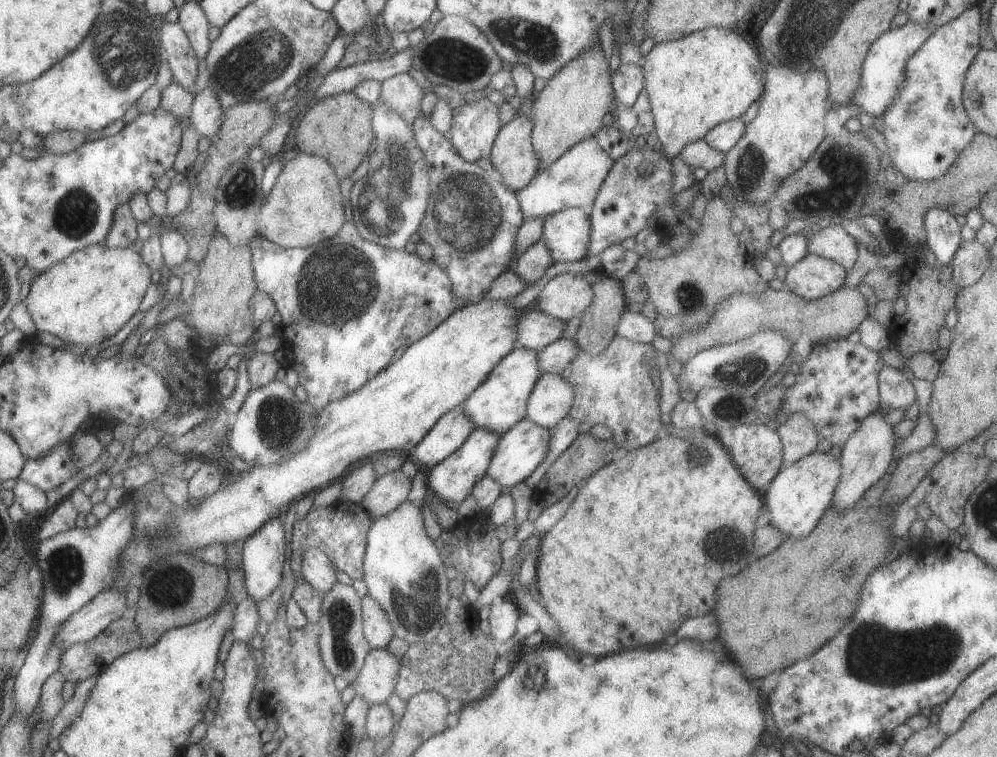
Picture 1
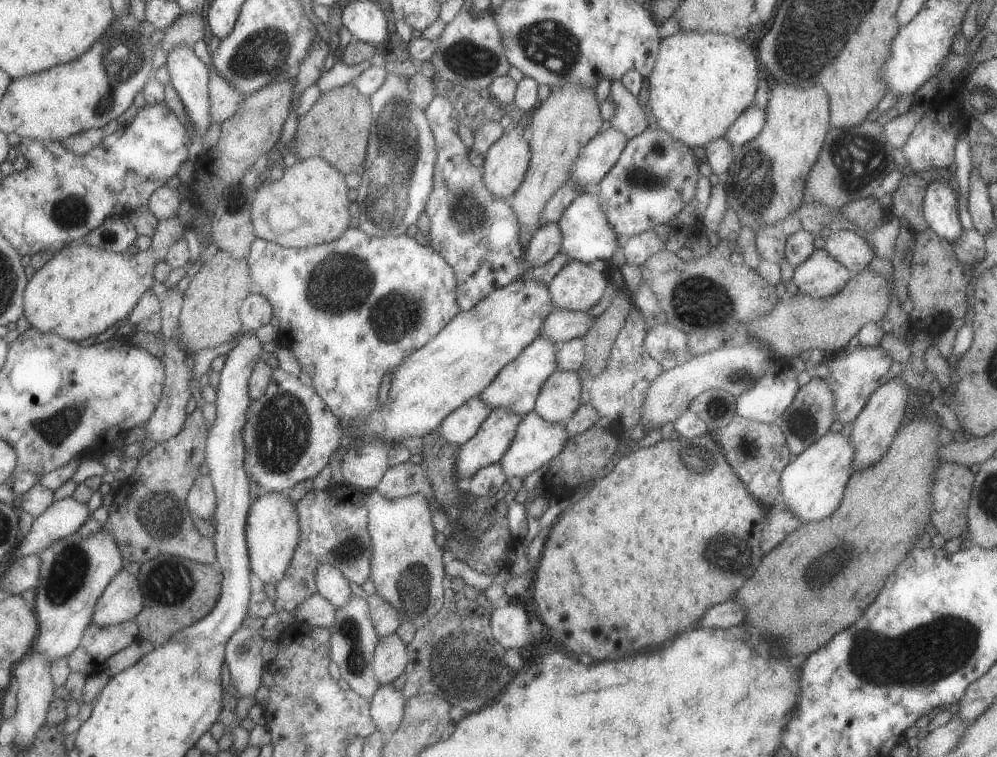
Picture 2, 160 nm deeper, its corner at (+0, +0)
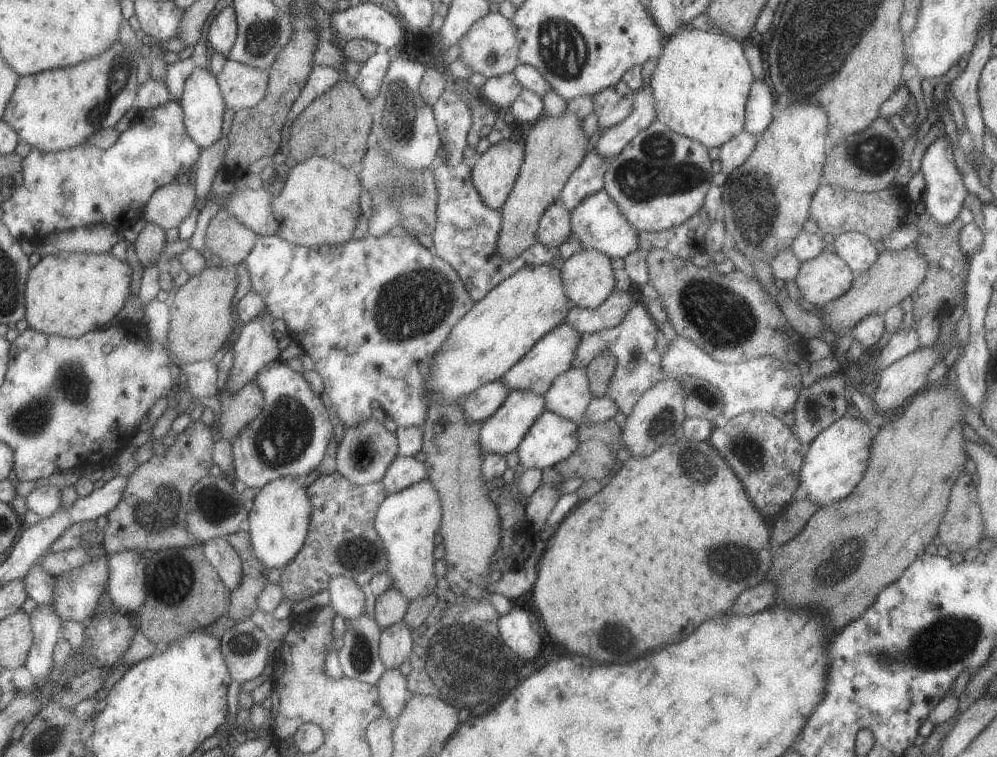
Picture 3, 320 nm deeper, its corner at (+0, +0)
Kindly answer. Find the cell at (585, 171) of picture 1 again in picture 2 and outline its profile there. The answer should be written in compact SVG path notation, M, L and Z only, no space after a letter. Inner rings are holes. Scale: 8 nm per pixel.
M613 127L595 134L589 139L589 142L582 146L578 152L577 158L573 163L572 170L568 175L568 179L573 179L582 190L581 193L589 193L596 191L596 184L613 168L613 165L617 163L617 159L626 145L628 138L625 135Z

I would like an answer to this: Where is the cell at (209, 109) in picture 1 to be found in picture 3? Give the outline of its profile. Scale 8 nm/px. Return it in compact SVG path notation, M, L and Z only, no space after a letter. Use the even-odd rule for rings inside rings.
M226 59L217 78L224 94L225 106L233 111L254 107L266 95L266 70Z

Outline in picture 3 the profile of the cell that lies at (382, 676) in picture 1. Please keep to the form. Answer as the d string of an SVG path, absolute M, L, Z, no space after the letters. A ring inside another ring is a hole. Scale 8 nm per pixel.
M403 619L381 629L378 653L386 669L399 668L408 658L413 646L411 631Z

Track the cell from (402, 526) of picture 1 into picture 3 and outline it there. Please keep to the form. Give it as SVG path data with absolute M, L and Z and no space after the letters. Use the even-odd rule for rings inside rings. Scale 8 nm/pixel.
M427 477L399 492L388 494L377 507L374 529L386 552L388 563L385 571L392 578L392 588L400 590L407 602L437 589L437 578L432 571L432 564L435 562L433 540L441 519L439 497Z

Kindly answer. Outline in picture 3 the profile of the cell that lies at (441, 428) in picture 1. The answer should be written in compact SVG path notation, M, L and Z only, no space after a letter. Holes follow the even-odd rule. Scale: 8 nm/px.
M501 379L488 382L463 398L462 407L466 421L484 421L505 400L509 390Z

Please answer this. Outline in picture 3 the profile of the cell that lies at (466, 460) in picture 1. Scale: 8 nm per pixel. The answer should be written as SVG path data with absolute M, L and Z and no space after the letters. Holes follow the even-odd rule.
M509 390L501 406L482 421L478 434L478 445L481 447L482 456L489 453L506 455L508 452L516 450L529 427L545 411L544 404L543 395L535 394L530 390Z

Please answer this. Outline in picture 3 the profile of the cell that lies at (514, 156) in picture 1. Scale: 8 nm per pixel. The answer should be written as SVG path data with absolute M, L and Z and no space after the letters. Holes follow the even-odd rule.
M512 139L488 147L471 168L470 183L481 202L499 211L515 184L524 157L524 147Z

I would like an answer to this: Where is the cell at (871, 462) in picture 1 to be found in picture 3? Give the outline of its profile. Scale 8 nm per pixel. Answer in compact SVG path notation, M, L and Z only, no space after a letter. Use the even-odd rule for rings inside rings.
M937 340L931 346L920 346L880 370L876 391L870 396L879 409L893 412L893 408L904 406L904 400L907 396L911 396L913 392L918 392L928 385L928 372L934 364L943 359L940 355L939 346Z

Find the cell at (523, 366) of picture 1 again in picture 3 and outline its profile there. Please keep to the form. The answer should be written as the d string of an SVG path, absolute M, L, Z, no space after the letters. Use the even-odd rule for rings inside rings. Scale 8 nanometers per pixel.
M563 321L553 330L544 334L509 370L500 378L507 390L530 390L535 394L544 395L549 390L553 379L563 371L571 368L571 361L580 341L580 332L568 322Z

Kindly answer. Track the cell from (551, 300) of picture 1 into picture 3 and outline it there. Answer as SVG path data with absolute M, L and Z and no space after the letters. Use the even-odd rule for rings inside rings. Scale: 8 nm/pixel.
M581 249L559 264L565 296L571 306L592 309L614 290L611 259L597 249Z

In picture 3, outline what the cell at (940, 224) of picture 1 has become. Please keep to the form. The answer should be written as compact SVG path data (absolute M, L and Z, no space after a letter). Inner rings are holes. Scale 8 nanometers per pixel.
M946 134L925 148L918 170L921 170L924 178L924 190L921 194L921 201L924 203L925 212L929 213L939 224L947 224L959 214L962 207L961 204L963 204L968 191L963 185L962 175L957 171L953 162L951 143Z

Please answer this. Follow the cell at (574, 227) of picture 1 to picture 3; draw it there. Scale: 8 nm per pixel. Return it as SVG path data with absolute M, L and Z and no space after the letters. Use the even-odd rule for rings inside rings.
M604 188L586 196L575 208L572 208L570 232L578 238L583 249L597 249L599 253L606 254L610 259L623 259L633 252L638 244L636 230L622 216L619 207Z

